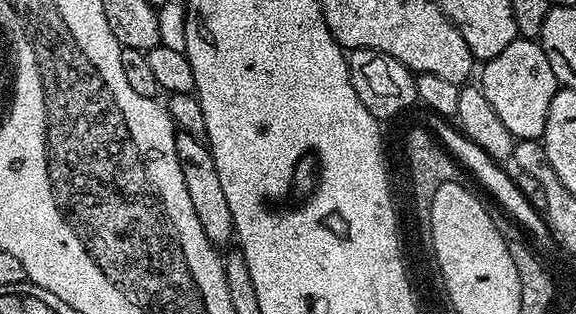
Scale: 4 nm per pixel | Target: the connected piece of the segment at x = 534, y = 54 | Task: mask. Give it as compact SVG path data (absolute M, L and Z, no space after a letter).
M519 38L513 40L496 58L485 61L481 65L482 81L480 87L484 98L496 110L500 122L508 126L515 140L541 140L548 110L552 106L552 98L560 91L556 74L552 74L552 66L544 54L538 40Z

